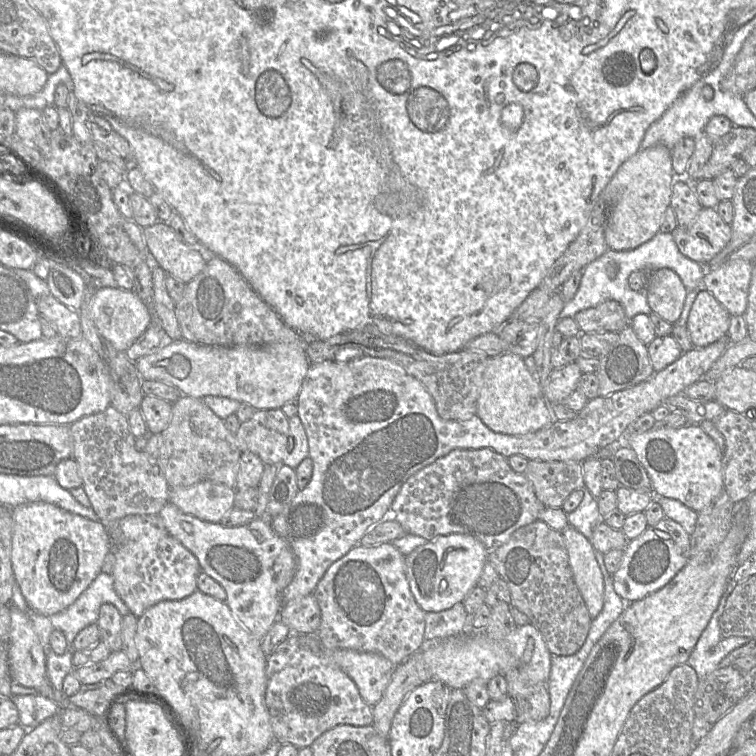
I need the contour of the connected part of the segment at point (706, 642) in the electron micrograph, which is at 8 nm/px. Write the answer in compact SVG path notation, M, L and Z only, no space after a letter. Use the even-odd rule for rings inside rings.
M732 575L732 579L729 581L717 609L712 614L708 625L701 633L687 660L687 663L696 671L699 680L712 673L729 653L746 645L751 640L750 638L739 636L723 637L720 630L719 619L735 585Z

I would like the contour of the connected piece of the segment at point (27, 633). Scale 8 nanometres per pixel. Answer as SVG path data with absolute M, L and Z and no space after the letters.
M9 605L9 608L11 624L8 663L12 680L23 687L34 688L38 694L56 703L59 710L71 707L68 697L64 696L62 691L55 690L48 680L45 652L30 619L24 612L16 607Z

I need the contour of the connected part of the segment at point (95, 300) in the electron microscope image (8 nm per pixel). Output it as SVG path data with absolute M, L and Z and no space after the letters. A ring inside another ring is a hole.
M103 287L92 297L92 320L98 332L118 351L125 352L154 322L153 313L132 290Z

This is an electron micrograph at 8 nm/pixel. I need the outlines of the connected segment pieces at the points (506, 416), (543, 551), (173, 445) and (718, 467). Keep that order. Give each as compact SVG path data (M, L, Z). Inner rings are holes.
M509 352L489 357L483 373L476 415L492 431L507 435L533 433L555 421L540 381L529 372L523 357Z
M536 520L514 531L509 540L487 554L487 562L508 585L511 605L525 614L541 633L551 654L570 656L579 651L592 619L574 581L560 531Z
M181 395L173 403L172 417L161 432L157 464L172 487L189 487L200 481L213 481L235 489L241 451L235 435L201 398Z
M688 423L678 429L652 428L641 434L625 434L621 437L631 447L643 465L652 483L654 495L676 499L696 512L707 507L724 488L722 457L715 441L698 424Z

